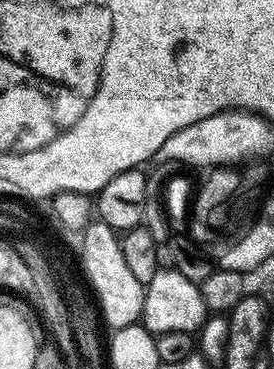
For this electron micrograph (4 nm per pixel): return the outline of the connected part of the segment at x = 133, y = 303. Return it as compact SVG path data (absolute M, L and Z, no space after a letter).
M94 220L86 227L81 238L82 268L93 297L100 307L101 321L105 325L107 322L111 331L135 325L142 316L146 291L140 284L140 280L132 276L132 271L124 261L119 235L108 224L104 224L101 220Z

